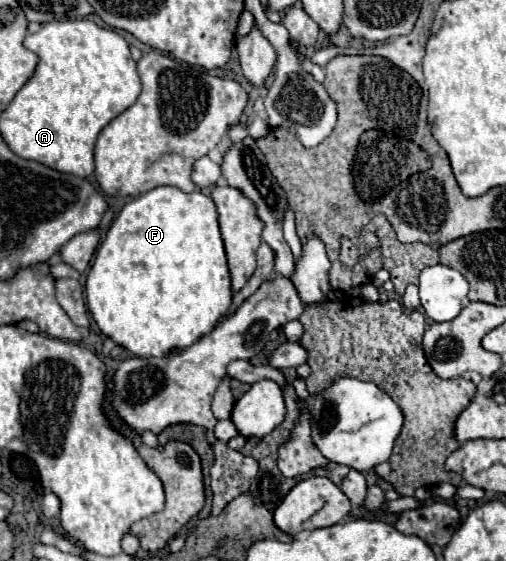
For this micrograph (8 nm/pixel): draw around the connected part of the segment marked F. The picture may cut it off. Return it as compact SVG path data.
M157 186L145 194L139 194L137 198L129 200L119 216L113 220L111 228L107 230L107 236L105 240L101 242L97 254L95 254L95 260L93 260L93 266L87 274L87 284L85 284L85 294L87 294L87 306L91 310L91 316L93 320L97 322L99 330L109 336L111 340L115 340L119 346L127 348L131 354L135 356L143 356L143 358L149 358L149 356L167 356L169 352L173 350L183 350L187 346L191 346L193 342L197 342L201 336L209 334L215 324L219 322L219 316L225 314L231 306L231 300L233 300L233 288L231 288L231 276L229 276L229 266L227 266L227 256L225 256L225 248L223 248L223 240L221 240L221 232L219 232L219 222L217 222L217 208L215 208L215 202L205 196L203 192L195 190L195 192L183 192L175 186Z

